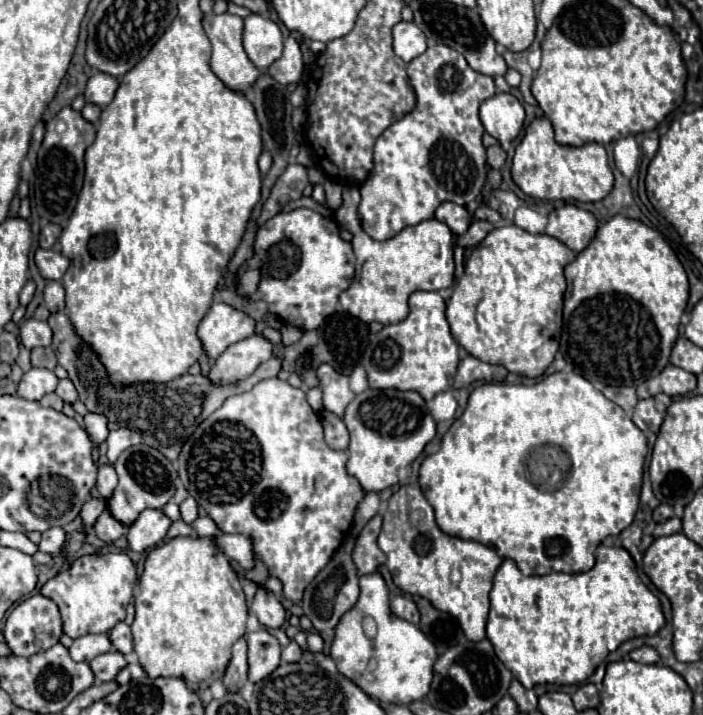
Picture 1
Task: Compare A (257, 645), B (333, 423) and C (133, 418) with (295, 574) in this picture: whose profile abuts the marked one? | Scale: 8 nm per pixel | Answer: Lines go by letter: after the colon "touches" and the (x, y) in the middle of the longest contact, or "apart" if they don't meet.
A: apart
B: touches (325, 440)
C: touches (217, 409)

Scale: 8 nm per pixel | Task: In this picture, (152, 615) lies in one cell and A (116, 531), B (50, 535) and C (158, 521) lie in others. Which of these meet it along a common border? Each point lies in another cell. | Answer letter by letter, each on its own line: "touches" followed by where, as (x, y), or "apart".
A: apart
B: apart
C: touches (154, 547)

